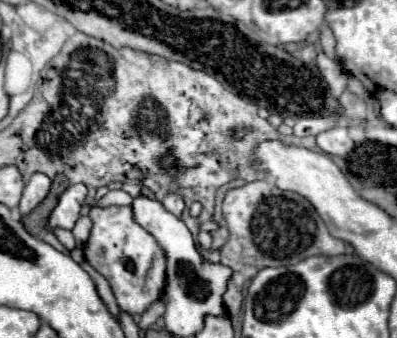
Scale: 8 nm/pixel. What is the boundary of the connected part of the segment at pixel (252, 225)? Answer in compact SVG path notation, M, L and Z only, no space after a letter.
M259 179L237 189L229 189L221 207L229 229L229 241L221 247L219 263L233 271L223 295L229 317L239 313L243 283L251 281L259 269L293 265L311 255L343 255L347 251L343 241L329 235L323 219L305 197L277 189L269 179Z

